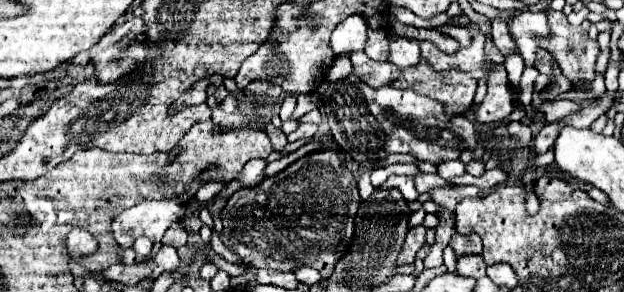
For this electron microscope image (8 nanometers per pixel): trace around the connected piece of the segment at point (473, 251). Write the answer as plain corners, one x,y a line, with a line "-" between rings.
456,233
450,241
450,247
458,257
460,255
480,255
482,253
482,245
480,245
480,239
476,235
464,237
464,235

